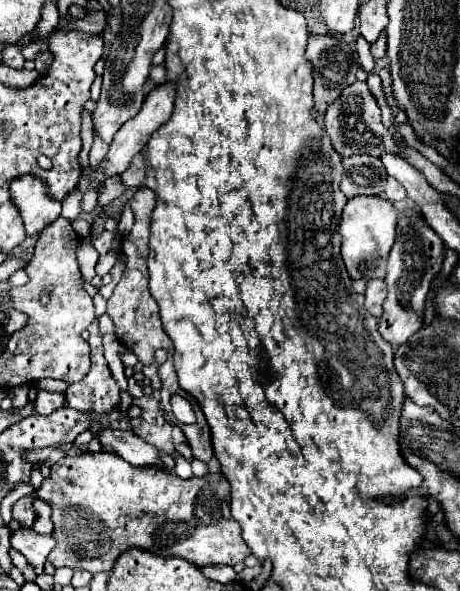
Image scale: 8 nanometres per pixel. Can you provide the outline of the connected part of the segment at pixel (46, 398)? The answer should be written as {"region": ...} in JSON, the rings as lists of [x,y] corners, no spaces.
{"region":[[[40,390],[36,400],[34,400],[34,412],[36,414],[44,414],[44,416],[54,412],[54,410],[58,410],[58,408],[62,408],[62,406],[64,406],[64,396],[58,394],[58,392]]]}

